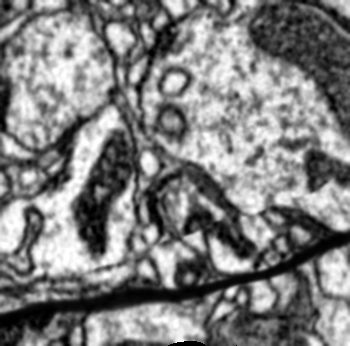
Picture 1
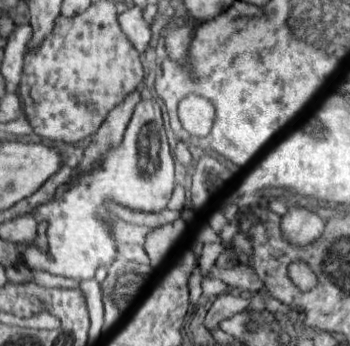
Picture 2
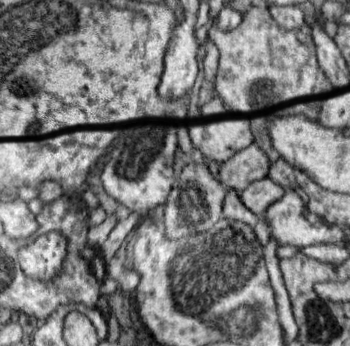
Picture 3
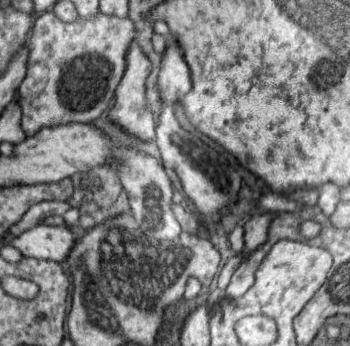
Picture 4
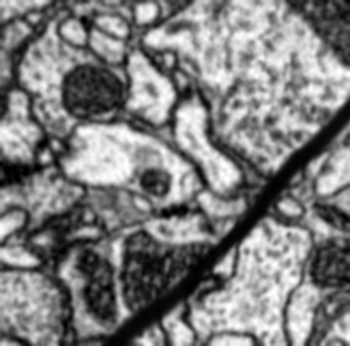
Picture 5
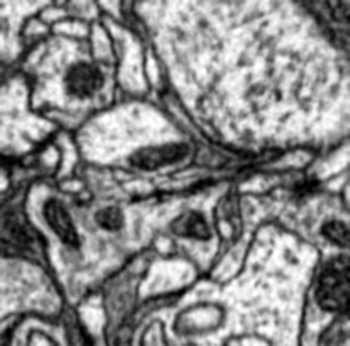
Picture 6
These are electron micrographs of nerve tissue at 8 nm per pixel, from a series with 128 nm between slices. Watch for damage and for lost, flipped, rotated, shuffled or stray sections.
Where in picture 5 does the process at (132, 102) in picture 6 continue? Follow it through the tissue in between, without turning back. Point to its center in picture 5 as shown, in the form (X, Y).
(120, 155)

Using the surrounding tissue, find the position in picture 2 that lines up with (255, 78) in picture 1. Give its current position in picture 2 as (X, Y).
(283, 77)

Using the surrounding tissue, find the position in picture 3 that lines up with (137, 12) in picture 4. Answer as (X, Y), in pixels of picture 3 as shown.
(214, 25)

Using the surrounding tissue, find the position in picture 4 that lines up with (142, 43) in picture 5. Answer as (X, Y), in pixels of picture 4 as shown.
(132, 24)

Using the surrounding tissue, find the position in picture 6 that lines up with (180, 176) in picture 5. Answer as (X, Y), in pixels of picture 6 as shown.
(160, 162)

